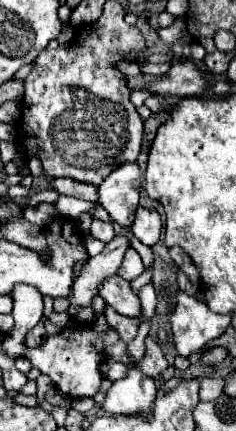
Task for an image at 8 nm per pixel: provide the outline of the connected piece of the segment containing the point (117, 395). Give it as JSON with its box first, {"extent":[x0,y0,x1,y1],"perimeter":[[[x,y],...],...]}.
{"extent":[102,365,156,415],"perimeter":[[[126,365],[128,373],[124,379],[114,381],[108,389],[102,409],[108,415],[136,415],[150,413],[156,397],[154,379],[144,375],[138,367]]]}

